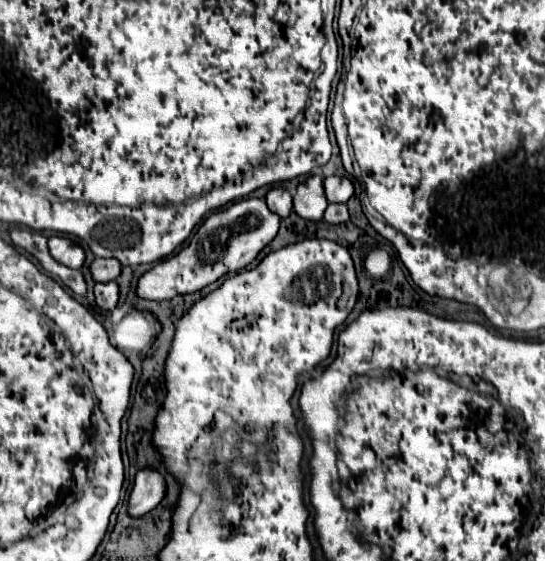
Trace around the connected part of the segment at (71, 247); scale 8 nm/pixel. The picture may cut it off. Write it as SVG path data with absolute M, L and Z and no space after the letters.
M55 235L55 237L49 237L47 247L49 247L51 257L53 257L57 263L69 267L69 269L81 269L83 263L85 263L85 253L83 253L83 249L81 249L77 243L65 239L65 237L57 237L57 235Z

